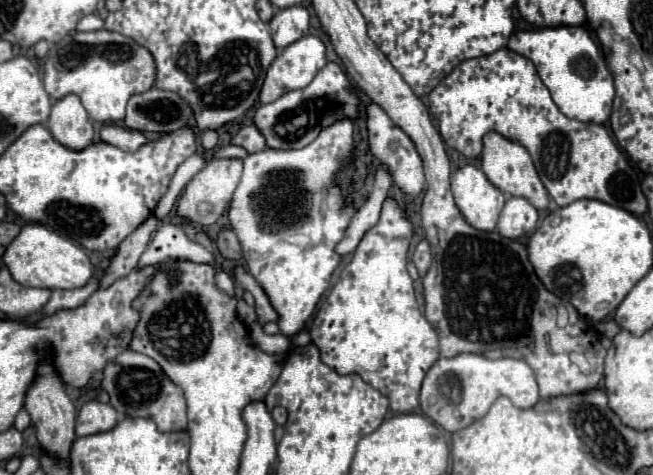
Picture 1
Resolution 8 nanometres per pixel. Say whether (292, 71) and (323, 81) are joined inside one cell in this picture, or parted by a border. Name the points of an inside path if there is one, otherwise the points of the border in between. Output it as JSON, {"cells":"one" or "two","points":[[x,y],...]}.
{"cells":"two","points":[[258,104],[266,105],[270,102],[275,102],[286,92],[305,88],[314,79],[314,76],[326,66],[327,62]]}

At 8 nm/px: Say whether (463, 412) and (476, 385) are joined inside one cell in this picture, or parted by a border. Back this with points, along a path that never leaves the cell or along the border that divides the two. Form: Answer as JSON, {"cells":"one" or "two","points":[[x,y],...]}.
{"cells":"one","points":[[468,399]]}

